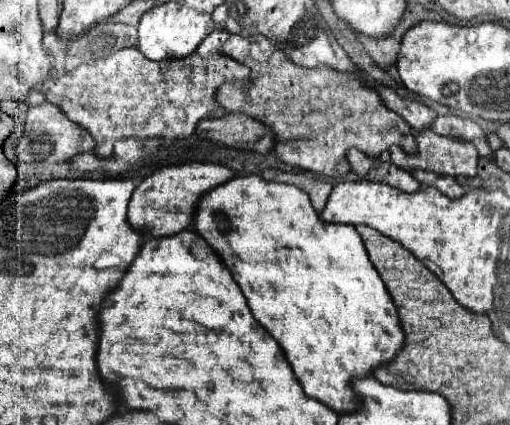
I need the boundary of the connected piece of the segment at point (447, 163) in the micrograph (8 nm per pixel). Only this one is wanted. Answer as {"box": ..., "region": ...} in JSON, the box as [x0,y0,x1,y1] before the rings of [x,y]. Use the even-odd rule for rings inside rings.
{"box":[391,130,477,176],"region":[[[421,130],[417,136],[417,152],[415,154],[407,154],[401,148],[391,148],[391,162],[397,164],[399,168],[405,170],[429,170],[429,172],[437,172],[437,174],[451,174],[451,176],[475,176],[477,174],[477,150],[461,140],[461,138],[453,138],[453,136],[439,136],[433,130]]]}

